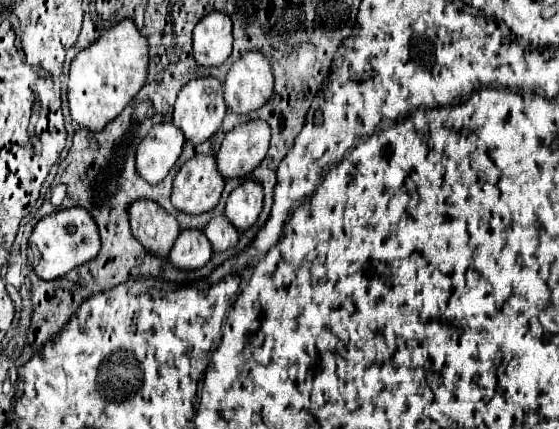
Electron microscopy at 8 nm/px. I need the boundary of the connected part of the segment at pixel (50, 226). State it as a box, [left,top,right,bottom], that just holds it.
[27,207,101,281]

